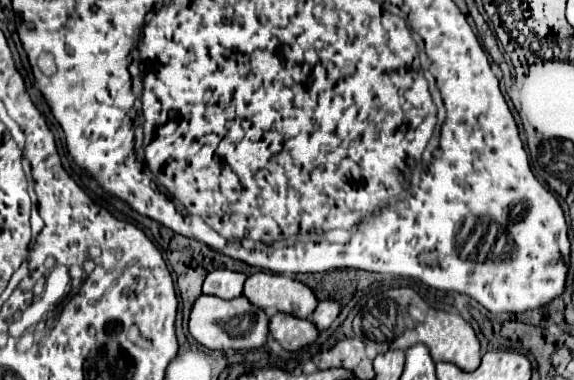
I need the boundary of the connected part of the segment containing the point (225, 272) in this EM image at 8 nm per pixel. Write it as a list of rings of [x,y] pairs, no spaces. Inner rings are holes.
[[[217,269],[205,277],[203,283],[203,293],[205,295],[217,295],[223,299],[235,299],[243,293],[247,275],[229,271],[229,269]]]

